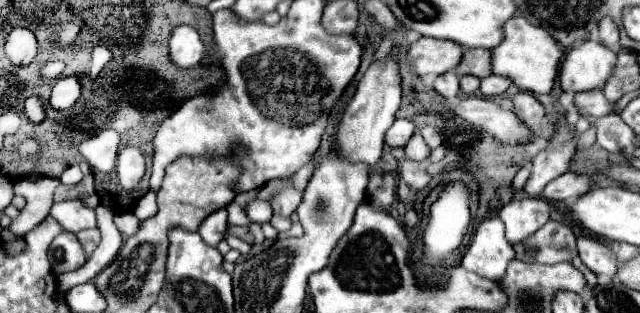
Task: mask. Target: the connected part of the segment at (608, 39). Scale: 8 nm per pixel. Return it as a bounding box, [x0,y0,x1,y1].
[598,19,622,53]

